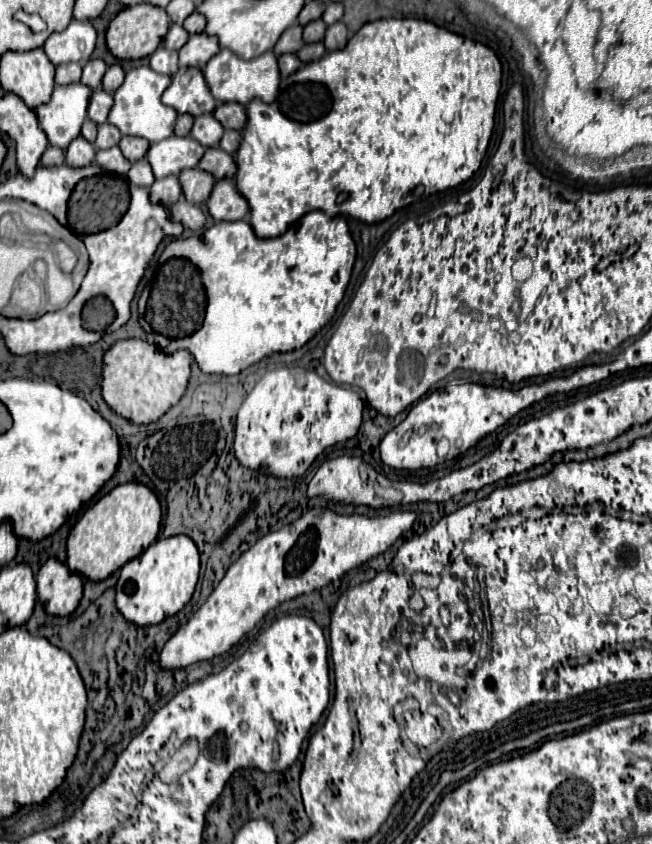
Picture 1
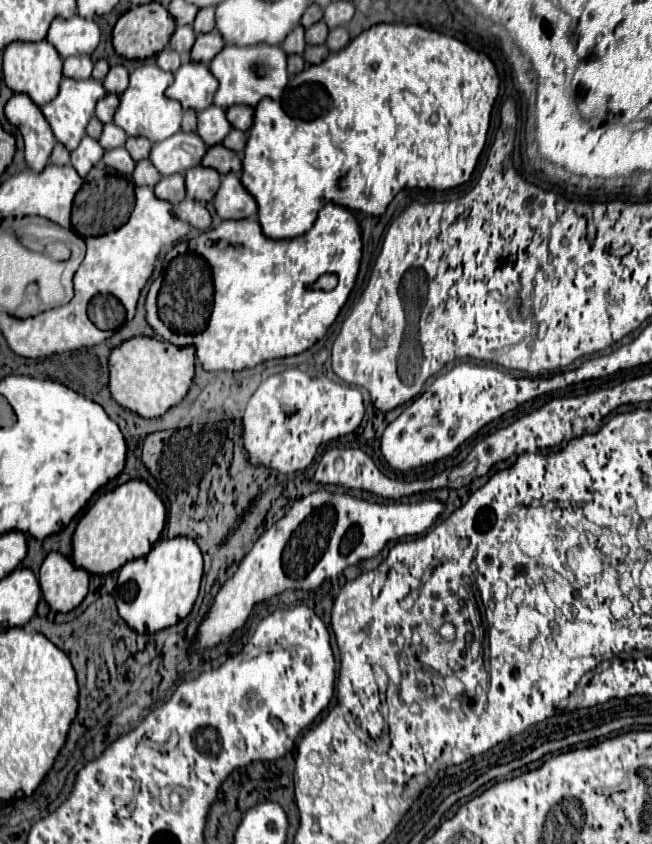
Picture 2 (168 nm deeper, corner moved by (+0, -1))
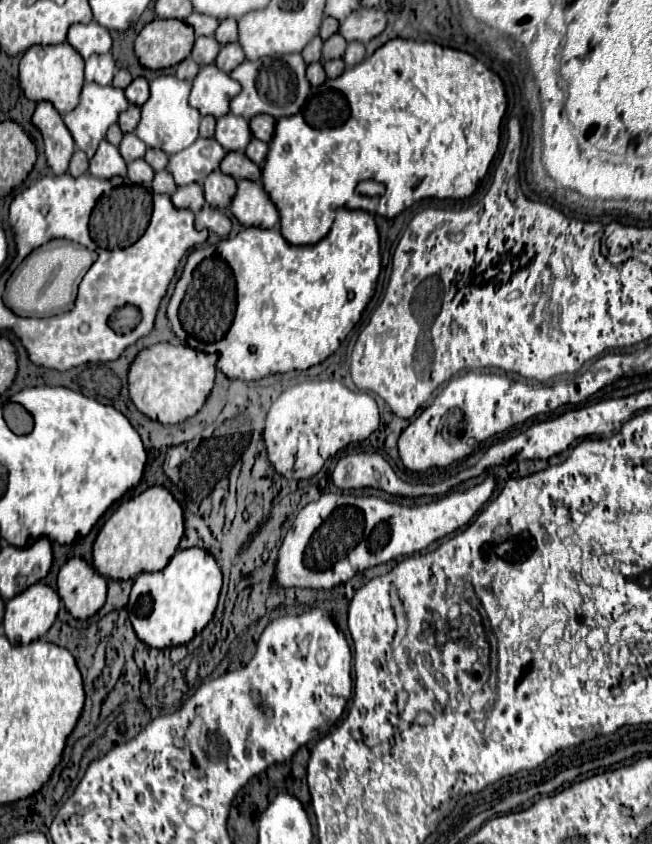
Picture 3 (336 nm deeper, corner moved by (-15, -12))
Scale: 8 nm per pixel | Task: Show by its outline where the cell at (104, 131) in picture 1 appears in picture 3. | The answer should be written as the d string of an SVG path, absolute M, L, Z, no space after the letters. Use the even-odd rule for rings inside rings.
M125 134L121 144L119 144L119 152L121 156L131 162L131 160L137 160L137 158L143 158L145 152L147 152L147 146L145 142L141 142L135 134Z

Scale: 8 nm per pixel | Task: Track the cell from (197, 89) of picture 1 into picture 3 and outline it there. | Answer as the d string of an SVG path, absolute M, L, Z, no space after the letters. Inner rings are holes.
M215 64L203 66L193 80L193 90L189 104L201 112L201 116L225 116L229 112L229 102L241 92L239 82L235 82L227 72L219 70Z

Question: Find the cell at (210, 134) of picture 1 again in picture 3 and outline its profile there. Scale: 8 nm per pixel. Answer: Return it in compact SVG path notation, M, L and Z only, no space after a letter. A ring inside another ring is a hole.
M225 114L217 118L217 130L215 130L215 140L229 152L243 152L245 146L251 142L251 130L249 130L249 120L235 116L235 114Z

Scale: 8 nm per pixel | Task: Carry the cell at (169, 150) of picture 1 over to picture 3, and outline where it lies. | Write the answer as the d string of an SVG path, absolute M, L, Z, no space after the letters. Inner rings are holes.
M197 138L185 150L169 156L167 170L173 174L177 186L191 182L201 184L213 170L219 168L227 150L215 138Z

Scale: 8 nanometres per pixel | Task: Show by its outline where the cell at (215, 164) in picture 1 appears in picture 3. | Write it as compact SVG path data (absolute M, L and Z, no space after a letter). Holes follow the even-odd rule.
M227 152L221 160L221 172L233 176L235 180L247 178L253 182L261 182L261 168L255 162L247 160L243 152Z

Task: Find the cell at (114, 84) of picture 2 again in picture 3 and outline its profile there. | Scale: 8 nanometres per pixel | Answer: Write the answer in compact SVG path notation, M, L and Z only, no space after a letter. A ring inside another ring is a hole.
M135 78L127 88L125 88L125 96L131 104L143 106L149 98L149 82L145 78Z

